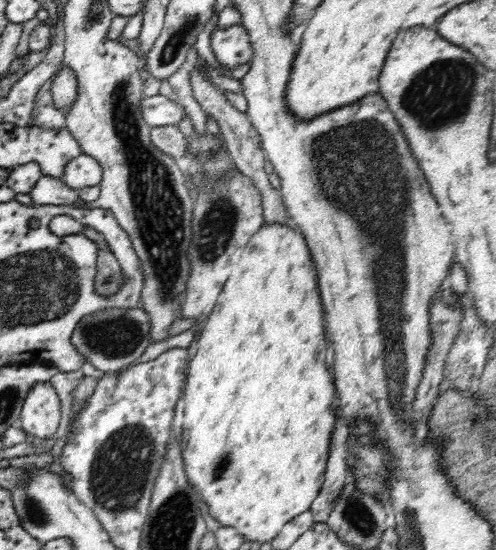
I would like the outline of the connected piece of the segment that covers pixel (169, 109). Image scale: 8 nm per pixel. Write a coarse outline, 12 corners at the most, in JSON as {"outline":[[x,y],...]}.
{"outline":[[163,95],[144,96],[141,117],[150,127],[174,125],[183,108]]}

